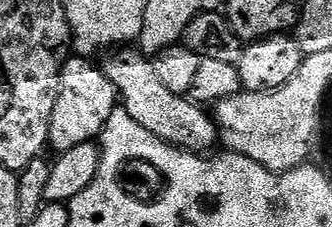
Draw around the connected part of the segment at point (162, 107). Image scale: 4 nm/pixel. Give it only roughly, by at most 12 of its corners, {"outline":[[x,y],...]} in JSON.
{"outline":[[133,47],[103,68],[120,108],[161,141],[205,155],[214,120],[163,87]]}

